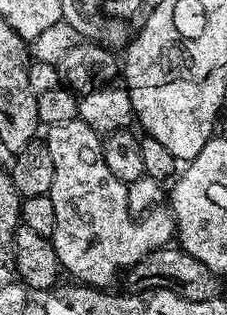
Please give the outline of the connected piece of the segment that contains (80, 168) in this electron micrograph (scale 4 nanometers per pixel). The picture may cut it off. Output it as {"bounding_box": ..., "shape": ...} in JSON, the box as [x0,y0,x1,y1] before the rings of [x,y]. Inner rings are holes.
{"bounding_box":[46,119,152,288],"shape":[[[79,119],[74,121],[67,121],[66,123],[58,123],[57,125],[47,126],[46,132],[48,132],[48,137],[46,136],[46,144],[48,150],[50,151],[50,156],[54,159],[54,183],[52,184],[52,191],[50,196],[53,199],[54,203],[54,214],[56,215],[56,223],[54,231],[50,238],[52,245],[55,248],[55,254],[58,255],[59,263],[61,268],[70,274],[74,275],[73,277],[77,282],[85,285],[92,285],[96,288],[109,288],[111,282],[115,279],[116,273],[121,269],[132,268],[133,265],[136,265],[137,262],[143,259],[148,252],[151,252],[152,239],[151,231],[142,224],[142,221],[136,220],[134,216],[129,211],[128,207],[128,195],[127,195],[127,184],[118,179],[110,167],[106,167],[106,159],[104,158],[104,147],[102,144],[101,134],[96,133],[85,121]]]}

